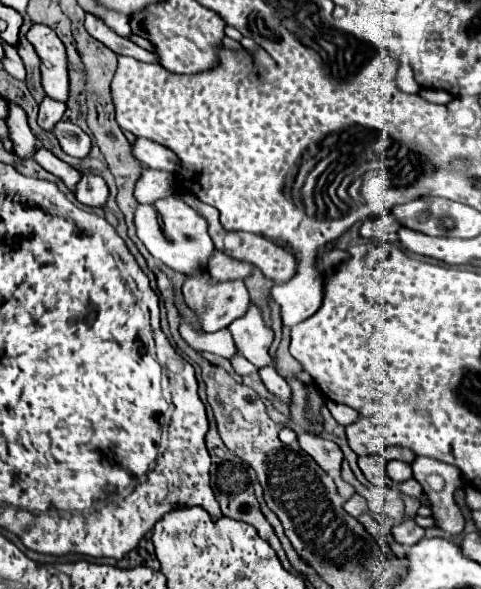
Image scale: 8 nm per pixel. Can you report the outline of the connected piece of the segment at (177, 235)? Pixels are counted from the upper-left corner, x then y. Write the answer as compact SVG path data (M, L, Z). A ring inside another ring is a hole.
M167 196L149 206L139 204L135 210L135 224L137 224L137 236L143 240L143 244L153 254L153 258L163 262L165 266L181 274L193 274L195 270L207 270L209 258L215 250L207 234L207 222L179 198Z

